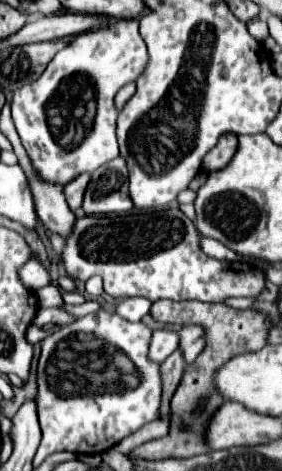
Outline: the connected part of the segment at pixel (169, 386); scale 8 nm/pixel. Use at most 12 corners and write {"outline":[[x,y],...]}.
{"outline":[[181,349],[161,363],[163,389],[167,403],[163,403],[161,417],[167,417],[171,395],[175,393],[185,359]]}

